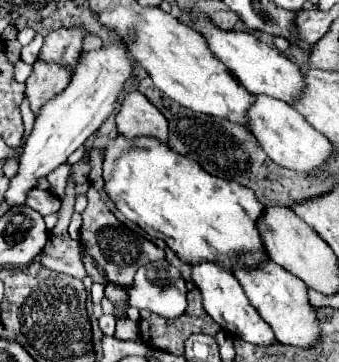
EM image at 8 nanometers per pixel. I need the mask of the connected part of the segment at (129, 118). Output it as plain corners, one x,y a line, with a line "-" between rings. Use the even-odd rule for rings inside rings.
131,92
125,96
121,110
115,116
117,132
125,138
139,138
139,136
153,136
167,144
169,128
165,116
141,94

